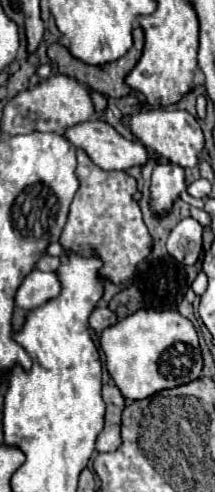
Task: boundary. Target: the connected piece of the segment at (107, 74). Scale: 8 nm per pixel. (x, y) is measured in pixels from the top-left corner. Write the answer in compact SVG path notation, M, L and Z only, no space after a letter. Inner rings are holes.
M135 24L131 50L123 58L119 58L117 62L111 62L107 66L85 64L85 62L73 58L71 52L65 46L61 46L61 44L51 44L47 54L49 54L51 62L57 64L61 74L83 82L83 84L87 84L89 88L93 88L93 90L97 90L101 94L107 94L111 98L121 98L121 96L131 94L131 88L125 82L125 78L133 70L137 60L141 58L143 40L145 40L143 38L143 28Z

